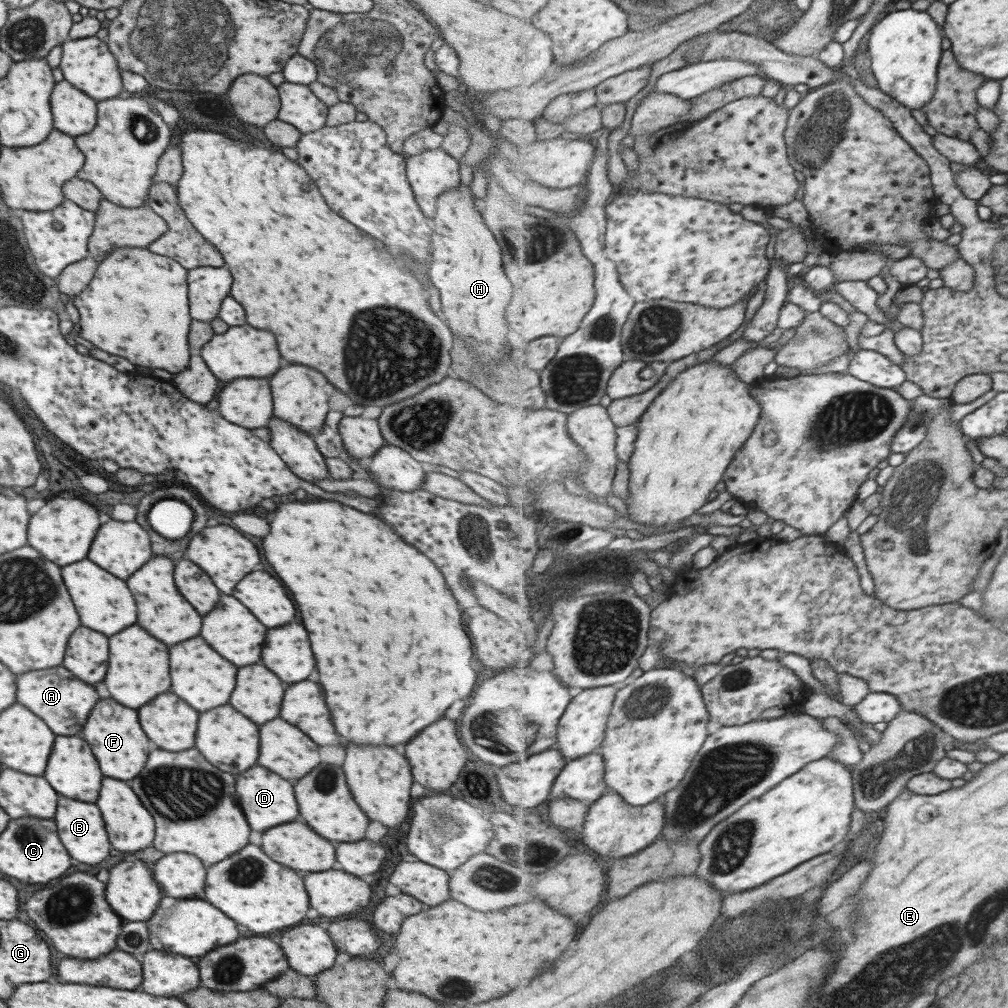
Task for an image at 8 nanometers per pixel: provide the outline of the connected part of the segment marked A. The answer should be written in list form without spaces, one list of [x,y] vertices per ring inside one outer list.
[[[61,666],[52,669],[33,670],[16,675],[17,678],[17,702],[29,708],[35,716],[39,716],[53,734],[57,736],[73,736],[81,730],[85,724],[85,718],[93,704],[97,702],[97,692],[73,678],[73,674],[67,672]]]

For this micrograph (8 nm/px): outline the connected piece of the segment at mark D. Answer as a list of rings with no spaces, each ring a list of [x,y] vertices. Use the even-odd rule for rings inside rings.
[[[253,766],[253,768],[241,772],[235,778],[235,794],[239,798],[241,810],[243,810],[245,820],[247,820],[251,830],[263,832],[263,830],[267,830],[271,826],[291,822],[297,816],[297,804],[295,804],[295,798],[293,798],[293,786],[287,780],[279,778],[277,774],[261,768],[261,766]]]

